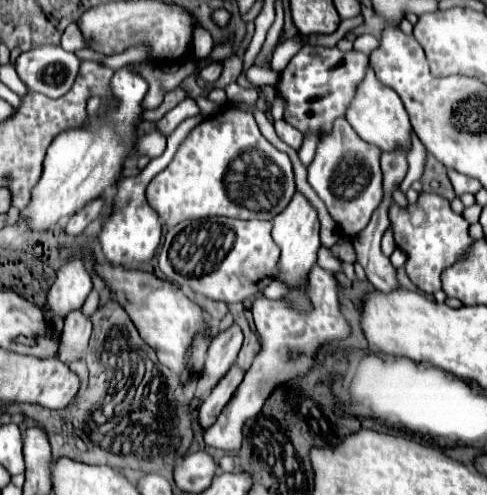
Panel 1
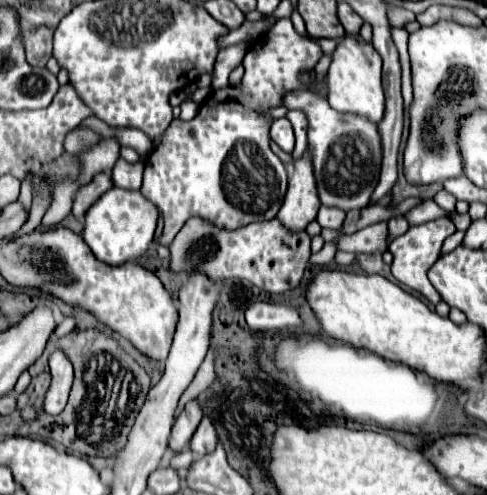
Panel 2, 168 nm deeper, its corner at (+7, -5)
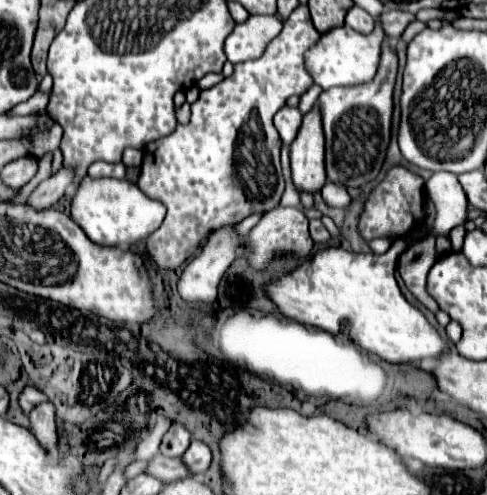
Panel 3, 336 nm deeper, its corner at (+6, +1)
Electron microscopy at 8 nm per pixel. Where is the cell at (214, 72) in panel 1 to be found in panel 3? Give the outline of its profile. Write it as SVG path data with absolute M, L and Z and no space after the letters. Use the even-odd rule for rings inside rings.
M250 16L246 22L236 24L226 38L226 56L232 64L260 58L266 44L278 36L282 20L278 16Z

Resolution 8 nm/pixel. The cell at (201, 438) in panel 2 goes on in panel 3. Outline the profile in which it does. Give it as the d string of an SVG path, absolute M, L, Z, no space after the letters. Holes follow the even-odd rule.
M192 440L190 448L182 456L182 462L186 462L186 470L190 470L192 478L202 476L208 470L210 460L212 460L210 448L206 444L202 444L200 440Z

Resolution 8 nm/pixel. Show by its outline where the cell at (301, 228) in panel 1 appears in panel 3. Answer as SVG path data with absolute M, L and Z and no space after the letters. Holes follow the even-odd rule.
M318 102L304 114L298 136L290 146L290 164L292 180L298 190L308 190L314 194L326 184L322 116L318 114Z

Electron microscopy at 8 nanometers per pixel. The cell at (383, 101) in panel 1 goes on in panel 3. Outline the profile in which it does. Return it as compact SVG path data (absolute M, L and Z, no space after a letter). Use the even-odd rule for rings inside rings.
M380 16L375 22L376 28L372 34L358 34L356 30L350 30L350 26L338 26L328 30L326 34L320 34L320 40L306 52L306 70L322 90L334 86L354 86L370 82L374 78L380 62L380 44L384 40Z

